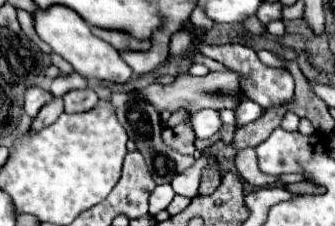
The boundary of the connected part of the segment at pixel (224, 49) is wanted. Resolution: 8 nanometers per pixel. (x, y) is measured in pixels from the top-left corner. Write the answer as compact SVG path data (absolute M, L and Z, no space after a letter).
M200 44L200 50L204 56L214 58L216 62L224 64L230 70L238 70L242 74L242 90L248 98L252 98L256 104L260 104L262 108L278 108L284 106L288 102L292 102L294 98L294 78L288 70L278 70L278 68L268 68L264 66L256 52L248 46L240 46L240 44L228 44L228 46L208 46L208 44Z

